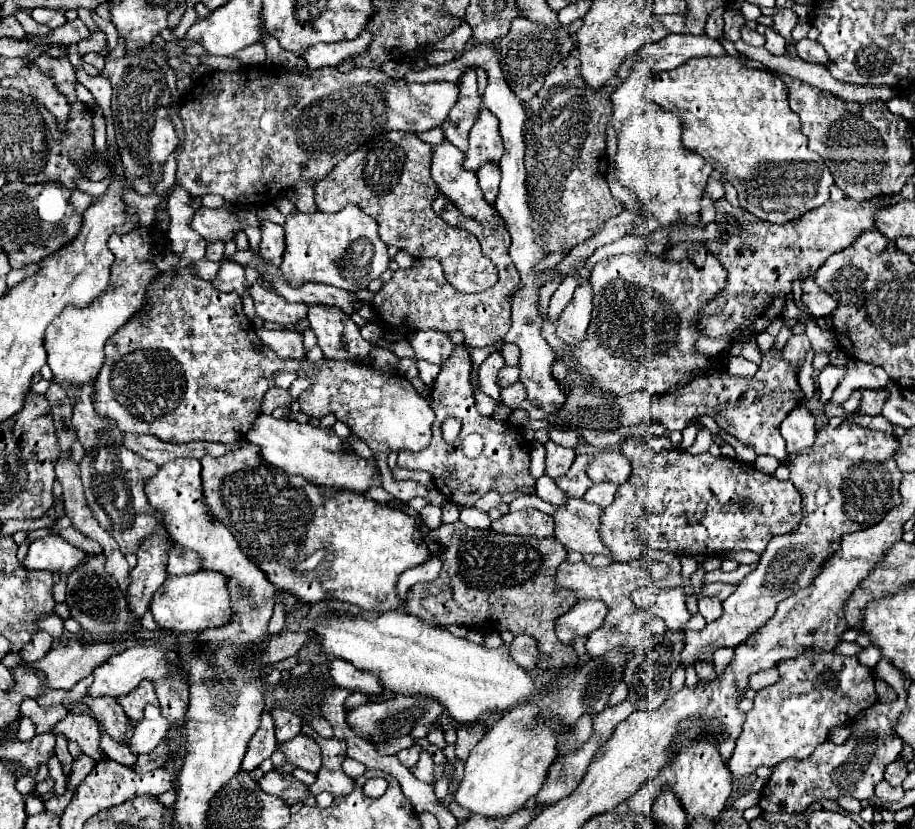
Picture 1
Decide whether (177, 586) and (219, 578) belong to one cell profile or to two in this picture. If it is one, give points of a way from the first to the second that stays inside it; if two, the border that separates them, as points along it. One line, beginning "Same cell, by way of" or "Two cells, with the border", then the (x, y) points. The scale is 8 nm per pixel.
Same cell, by way of (198, 585)

